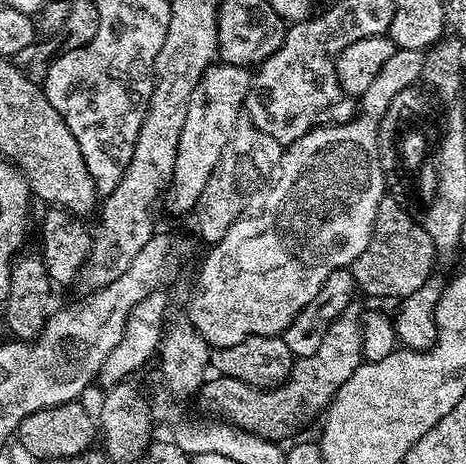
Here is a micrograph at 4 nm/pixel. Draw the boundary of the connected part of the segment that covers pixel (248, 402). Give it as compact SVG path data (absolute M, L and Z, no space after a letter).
M353 301L330 325L318 351L310 357L296 359L291 373L284 383L273 388L259 388L246 385L236 378L213 376L200 386L198 399L201 407L209 416L231 423L244 431L251 432L270 440L281 440L310 419L317 417L332 402L338 389L354 375L362 358L362 331L364 308Z

